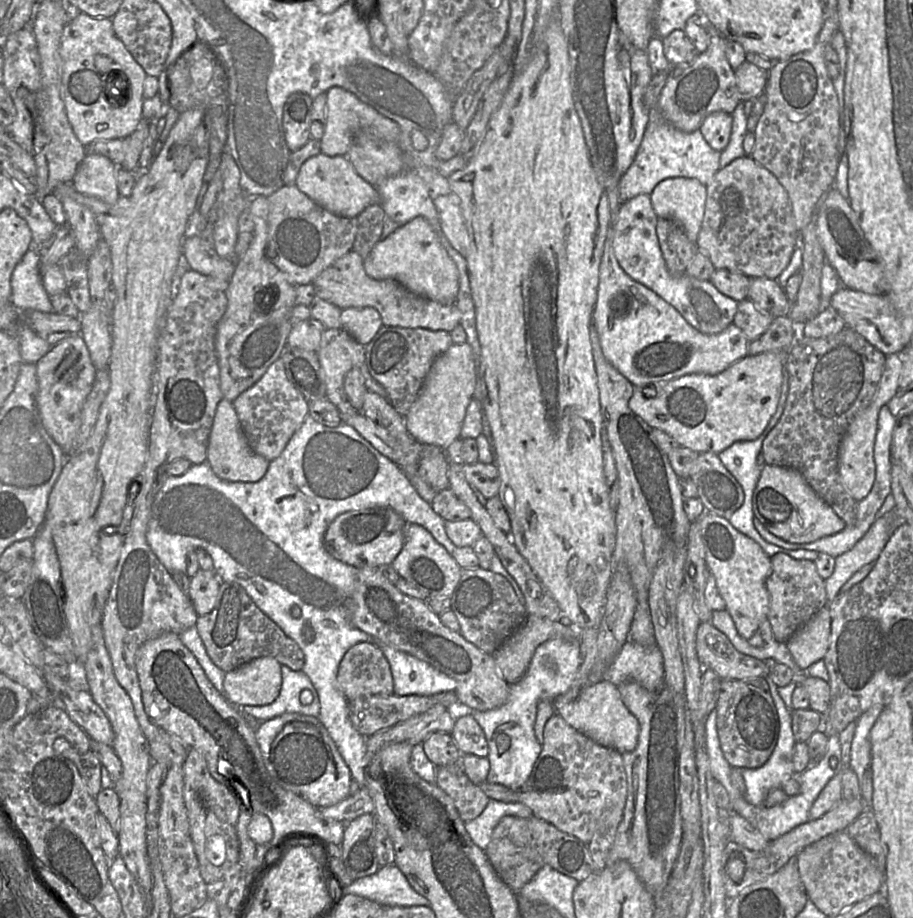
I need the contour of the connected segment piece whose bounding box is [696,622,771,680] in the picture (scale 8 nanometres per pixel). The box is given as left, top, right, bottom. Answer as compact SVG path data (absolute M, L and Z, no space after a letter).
M710 622L698 626L696 650L702 667L714 670L722 680L766 678L771 671L769 663L739 652Z

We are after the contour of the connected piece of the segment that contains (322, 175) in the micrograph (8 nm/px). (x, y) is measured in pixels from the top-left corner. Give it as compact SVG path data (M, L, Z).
M319 153L309 158L300 168L295 184L313 202L338 216L357 217L368 206L380 204L377 187L364 180L345 156Z

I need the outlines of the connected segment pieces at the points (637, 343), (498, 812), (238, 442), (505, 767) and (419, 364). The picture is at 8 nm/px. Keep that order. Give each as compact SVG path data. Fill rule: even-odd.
M611 226L600 264L593 325L597 330L606 359L633 386L640 386L642 389L650 384L673 380L691 373L716 375L749 355L750 341L734 322L718 334L704 334L691 326L671 304L627 275L620 267L612 250Z
M489 799L482 813L473 820L465 822L465 828L472 841L482 850L487 848L493 830L504 816L528 818L533 816L532 810L519 802L503 802Z
M222 398L219 402L207 444L207 460L213 472L229 482L257 482L266 474L269 461L255 453L247 442L234 409L233 402Z
M554 637L536 648L524 676L509 685L507 699L502 705L487 711L471 709L470 714L483 729L488 743L488 782L509 788L517 788L526 782L542 751L534 731L537 705L544 699L553 703L566 692L577 680L581 662L579 642Z
M383 325L374 338L365 345L369 374L386 390L387 400L402 416L406 416L420 393L434 360L453 344L444 330L403 328Z

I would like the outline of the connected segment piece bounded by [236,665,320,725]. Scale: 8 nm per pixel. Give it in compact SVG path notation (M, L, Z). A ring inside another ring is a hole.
M281 665L281 674L281 689L272 703L236 707L240 707L244 713L257 718L258 725L284 713L299 713L317 717L320 710L319 696L308 676L302 670L294 671L286 665ZM303 689L308 689L312 693L313 698L309 704L303 704L300 700L300 693Z

